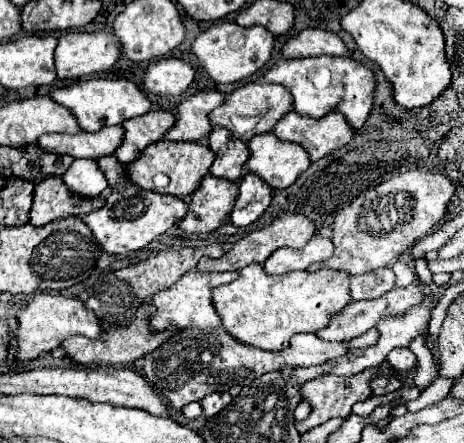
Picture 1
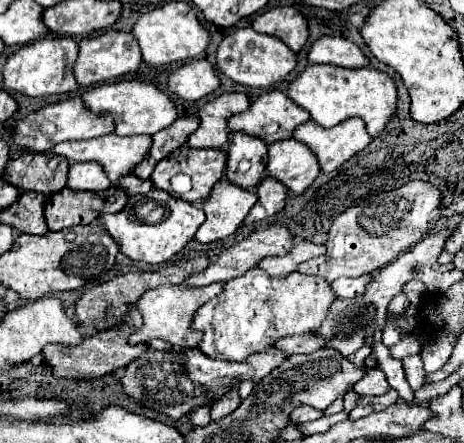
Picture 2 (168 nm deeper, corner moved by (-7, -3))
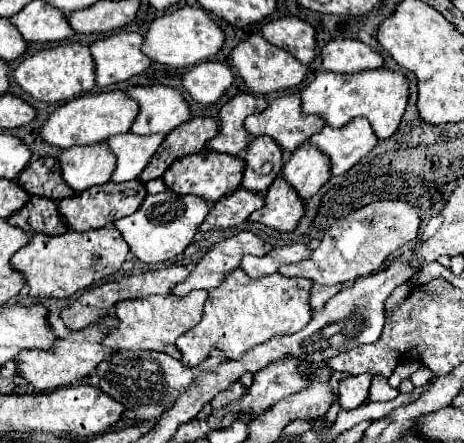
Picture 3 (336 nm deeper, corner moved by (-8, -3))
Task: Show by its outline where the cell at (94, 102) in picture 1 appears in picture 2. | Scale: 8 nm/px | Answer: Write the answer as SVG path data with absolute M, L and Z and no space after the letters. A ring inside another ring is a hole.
M143 81L103 83L103 85L87 89L81 95L81 101L93 113L111 115L117 135L153 135L169 127L177 117L177 109L173 101L163 91L159 91L155 85L143 83Z

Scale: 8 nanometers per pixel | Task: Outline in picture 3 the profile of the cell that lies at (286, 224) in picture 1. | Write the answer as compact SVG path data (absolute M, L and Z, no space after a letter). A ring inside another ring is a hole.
M240 231L238 235L232 235L218 245L214 245L192 269L192 273L186 277L186 281L178 283L172 293L178 297L186 297L190 291L204 289L210 291L222 283L222 279L238 267L240 259L244 255L256 255L262 257L266 253L264 241L250 233L250 231Z

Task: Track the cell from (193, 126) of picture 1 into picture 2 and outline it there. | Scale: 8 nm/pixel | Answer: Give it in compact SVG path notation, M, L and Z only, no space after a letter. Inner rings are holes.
M225 93L205 103L199 111L199 127L189 135L189 147L213 147L219 149L229 141L227 117L241 113L249 107L249 97L245 93Z

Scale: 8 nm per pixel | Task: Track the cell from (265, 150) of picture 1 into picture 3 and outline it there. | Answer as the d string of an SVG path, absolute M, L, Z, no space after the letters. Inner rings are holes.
M306 143L286 161L282 175L302 199L310 199L330 179L330 157Z

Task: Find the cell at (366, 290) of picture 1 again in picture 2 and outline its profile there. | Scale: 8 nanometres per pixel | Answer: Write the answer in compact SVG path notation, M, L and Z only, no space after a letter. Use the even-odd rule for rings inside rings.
M361 275L357 279L341 277L341 279L333 281L331 287L339 297L357 297L357 295L363 295L367 291L367 285L371 281L373 281L373 275Z

